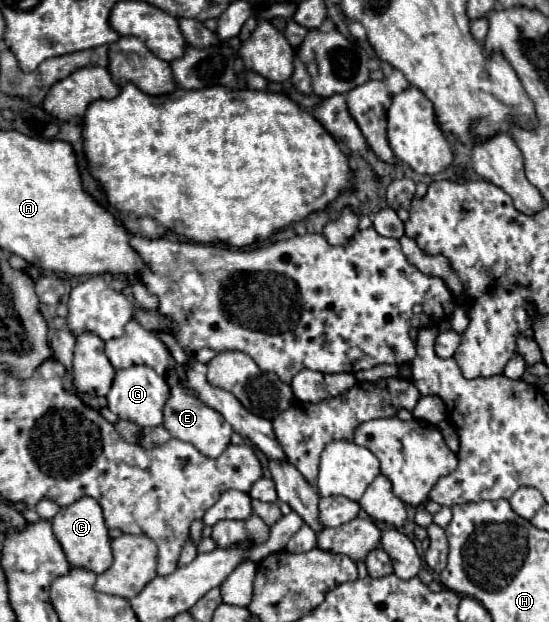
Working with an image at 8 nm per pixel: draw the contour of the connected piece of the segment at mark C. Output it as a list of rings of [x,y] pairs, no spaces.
[[[85,496],[71,506],[59,508],[57,516],[51,520],[51,526],[53,526],[55,538],[59,540],[71,566],[85,568],[85,570],[91,570],[95,574],[103,574],[111,566],[111,560],[113,560],[111,540],[107,536],[107,526],[105,526],[101,506],[97,500]]]

